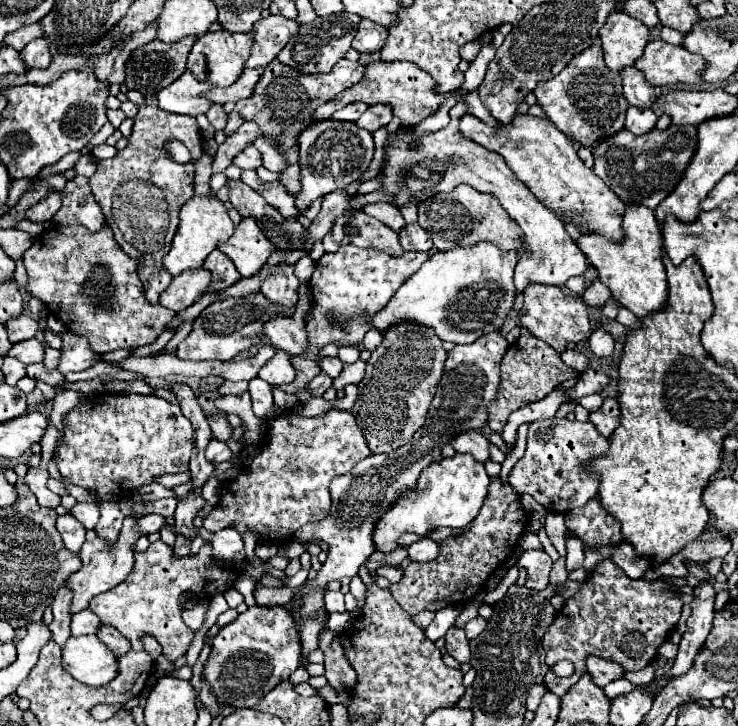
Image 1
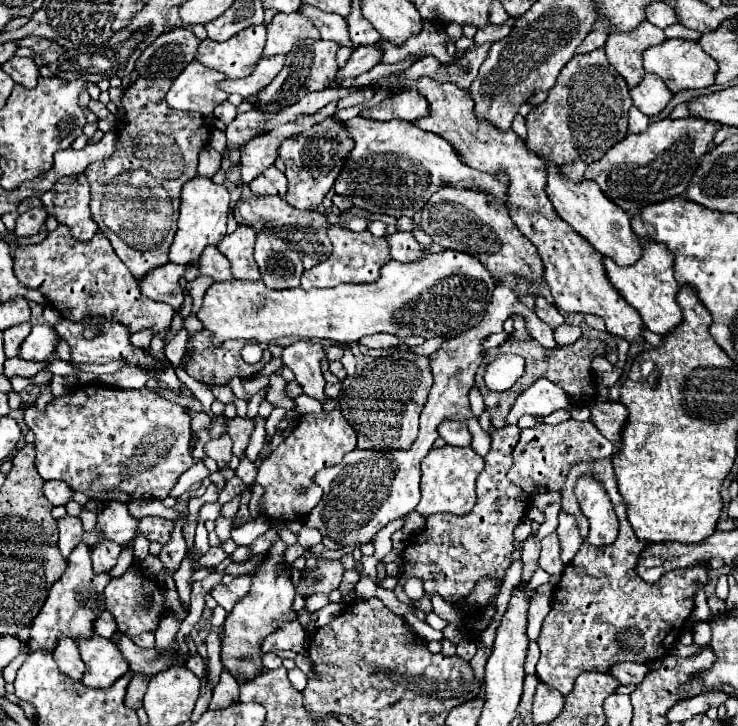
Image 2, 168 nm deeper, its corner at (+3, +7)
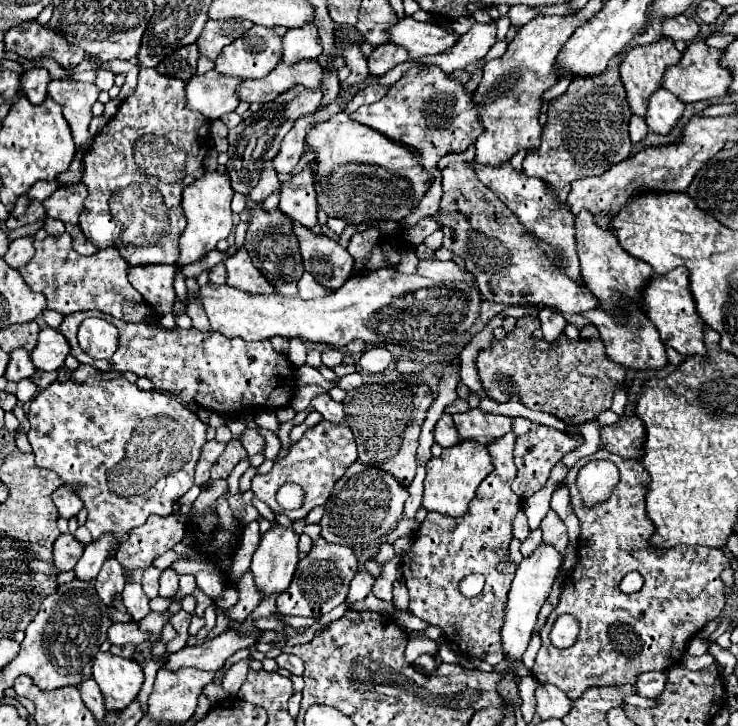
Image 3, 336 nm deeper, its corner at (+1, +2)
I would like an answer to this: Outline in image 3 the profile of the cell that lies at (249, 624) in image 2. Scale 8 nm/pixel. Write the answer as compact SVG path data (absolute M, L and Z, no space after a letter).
M274 527L262 535L262 541L252 557L250 571L262 599L284 593L298 565L298 535L292 529Z

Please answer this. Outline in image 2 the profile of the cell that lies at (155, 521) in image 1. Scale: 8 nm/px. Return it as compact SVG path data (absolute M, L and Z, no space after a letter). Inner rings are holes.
M108 502L100 506L96 526L90 534L86 534L84 542L88 544L90 550L98 540L114 540L116 544L126 544L136 536L136 528L138 528L138 520L128 514L126 504ZM100 530L104 532L102 536L98 536Z

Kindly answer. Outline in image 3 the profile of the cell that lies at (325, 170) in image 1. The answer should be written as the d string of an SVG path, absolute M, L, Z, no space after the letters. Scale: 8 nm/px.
M316 163L304 165L304 169L294 175L290 181L282 183L282 201L280 211L284 211L296 223L304 227L314 227L318 223L316 211Z

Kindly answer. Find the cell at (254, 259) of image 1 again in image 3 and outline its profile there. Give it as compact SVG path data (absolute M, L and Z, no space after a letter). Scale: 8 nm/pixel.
M242 247L228 255L224 259L226 271L228 271L228 285L236 285L238 289L246 289L248 293L272 293L272 285L266 281L262 273L252 265L252 259L248 257L248 251Z

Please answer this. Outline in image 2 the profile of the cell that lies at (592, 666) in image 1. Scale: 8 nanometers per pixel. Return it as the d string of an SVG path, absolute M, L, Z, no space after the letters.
M622 662L610 668L610 674L620 682L620 684L638 684L644 680L646 672L650 672L648 664L634 664L634 662Z

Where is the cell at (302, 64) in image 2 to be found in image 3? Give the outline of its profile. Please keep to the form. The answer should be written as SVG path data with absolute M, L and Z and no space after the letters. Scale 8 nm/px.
M322 83L316 89L306 89L302 85L296 85L296 87L280 93L276 99L264 103L260 107L260 111L254 113L254 119L246 119L240 123L240 127L230 129L230 133L228 133L228 141L230 141L228 157L230 157L230 161L228 161L226 169L228 169L234 191L240 191L244 195L248 195L252 191L252 185L256 185L256 181L260 179L264 163L272 161L272 157L276 157L276 149L280 149L280 141L292 129L294 121L304 113L316 111L322 97L324 97Z

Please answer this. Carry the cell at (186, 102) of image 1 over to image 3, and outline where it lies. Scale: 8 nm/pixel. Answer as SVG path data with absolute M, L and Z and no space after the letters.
M216 71L194 75L186 83L186 107L214 121L238 107L240 101L236 97L236 89L240 83L242 79L220 75Z

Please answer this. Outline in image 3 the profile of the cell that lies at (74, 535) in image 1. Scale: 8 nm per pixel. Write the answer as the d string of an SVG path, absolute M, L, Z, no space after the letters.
M62 533L54 541L54 565L56 565L56 569L58 571L72 571L80 559L82 551L84 551L84 545L72 533Z

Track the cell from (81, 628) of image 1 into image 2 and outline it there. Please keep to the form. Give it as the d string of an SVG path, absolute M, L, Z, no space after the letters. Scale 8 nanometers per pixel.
M104 610L102 614L100 614L100 618L94 622L94 630L96 630L96 634L98 636L102 636L102 638L110 638L118 628L116 628L116 620L114 620L114 616L108 612L108 610Z

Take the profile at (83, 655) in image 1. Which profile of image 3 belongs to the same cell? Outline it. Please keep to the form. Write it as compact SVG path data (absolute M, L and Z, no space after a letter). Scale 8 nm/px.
M98 653L92 667L92 677L96 679L106 709L126 709L130 701L138 695L144 673L132 659L122 659L112 653Z

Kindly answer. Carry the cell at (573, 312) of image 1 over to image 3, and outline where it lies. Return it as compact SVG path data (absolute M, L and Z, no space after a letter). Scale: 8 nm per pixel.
M540 309L538 319L540 319L540 325L542 325L544 339L550 341L550 343L556 341L556 337L560 337L560 333L566 327L566 319L558 311L552 311L552 309Z

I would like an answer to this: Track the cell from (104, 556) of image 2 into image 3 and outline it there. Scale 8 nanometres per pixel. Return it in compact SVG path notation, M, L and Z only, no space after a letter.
M114 557L104 561L98 577L94 579L94 587L96 587L100 599L106 605L112 605L114 595L122 593L122 589L124 589L124 569Z

